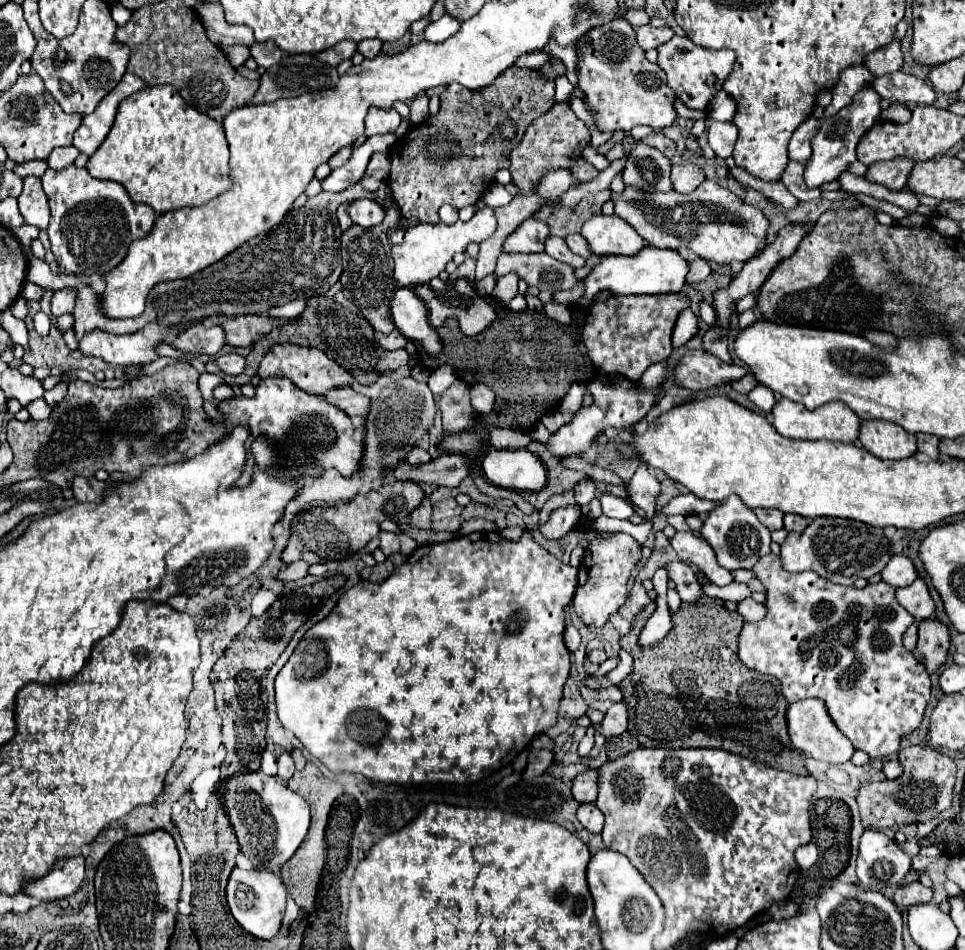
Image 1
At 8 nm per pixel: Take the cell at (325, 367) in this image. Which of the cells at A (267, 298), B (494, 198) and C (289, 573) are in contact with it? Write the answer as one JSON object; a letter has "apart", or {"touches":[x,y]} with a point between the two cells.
{"A":"apart","B":"apart","C":"apart"}

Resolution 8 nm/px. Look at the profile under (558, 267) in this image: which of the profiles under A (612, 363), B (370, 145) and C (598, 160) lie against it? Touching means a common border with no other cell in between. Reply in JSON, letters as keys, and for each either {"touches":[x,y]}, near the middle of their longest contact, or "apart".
{"A":"apart","B":"apart","C":"apart"}

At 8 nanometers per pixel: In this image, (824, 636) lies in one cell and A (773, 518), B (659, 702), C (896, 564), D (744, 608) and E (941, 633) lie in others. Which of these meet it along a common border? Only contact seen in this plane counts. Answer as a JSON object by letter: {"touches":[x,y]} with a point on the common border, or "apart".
{"A":"apart","B":{"touches":[758,670]},"C":{"touches":[889,583]},"D":{"touches":[760,620]},"E":{"touches":[918,658]}}

